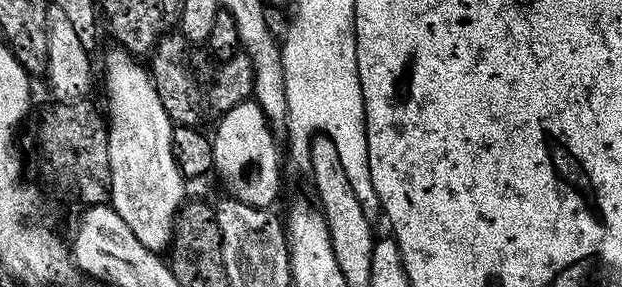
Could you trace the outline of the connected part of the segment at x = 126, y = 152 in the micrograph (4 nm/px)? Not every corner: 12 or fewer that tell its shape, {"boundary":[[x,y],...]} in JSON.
{"boundary":[[105,55],[111,206],[173,241],[187,180],[152,74]]}

